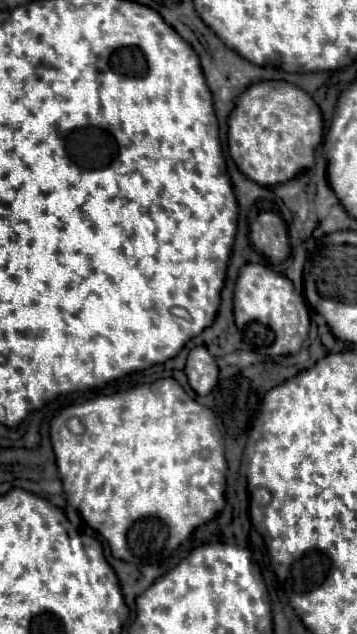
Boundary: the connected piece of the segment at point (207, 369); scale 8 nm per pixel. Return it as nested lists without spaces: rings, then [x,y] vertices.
[[[204,345],[194,347],[188,353],[188,361],[186,361],[184,373],[188,375],[190,387],[198,395],[208,395],[212,391],[212,387],[216,385],[216,381],[218,381],[216,359],[208,353],[208,349]]]

